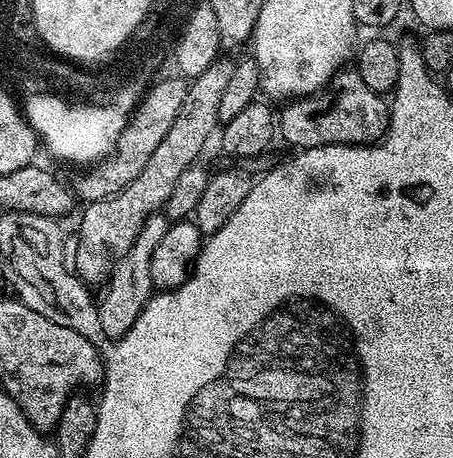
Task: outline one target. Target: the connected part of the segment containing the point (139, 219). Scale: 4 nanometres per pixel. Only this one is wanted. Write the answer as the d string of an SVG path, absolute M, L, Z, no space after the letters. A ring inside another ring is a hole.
M226 57L216 58L209 68L205 68L205 72L201 72L201 76L187 82L185 100L181 103L181 112L177 112L177 120L173 120L169 132L165 132L165 140L161 140L153 156L149 156L137 180L129 180L129 184L125 184L125 188L113 196L86 203L82 207L84 210L79 218L79 239L75 242L73 266L80 281L88 287L95 288L98 282L99 285L106 283L121 256L125 256L125 252L129 252L133 246L133 240L137 238L137 232L145 220L150 214L160 213L166 207L181 172L200 161L199 153L206 148L210 138L212 141L220 125L217 104L221 104L221 96L235 67L235 62Z

